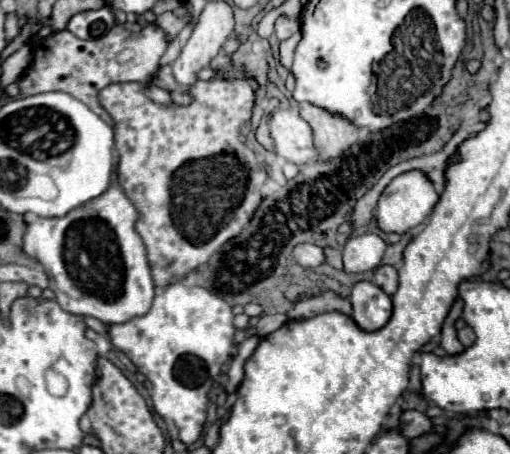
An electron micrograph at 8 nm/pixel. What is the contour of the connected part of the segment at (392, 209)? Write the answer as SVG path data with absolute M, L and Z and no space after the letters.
M421 171L401 173L399 177L395 177L385 187L385 191L379 197L379 203L377 203L377 209L375 209L377 225L383 233L407 233L409 229L421 225L425 221L425 217L429 217L429 213L433 211L437 201L439 201L437 191L433 189L431 181Z

